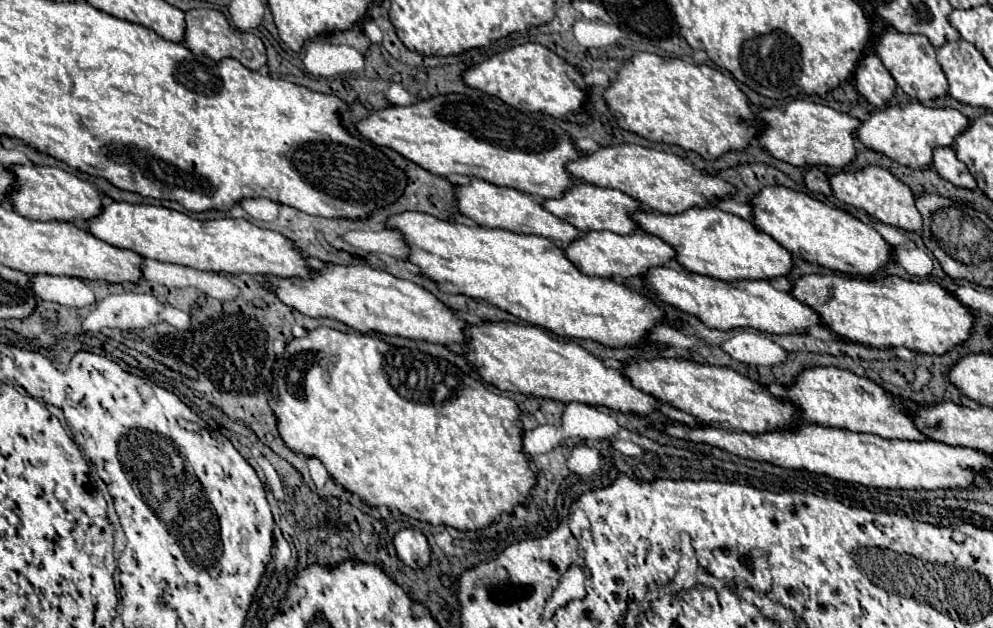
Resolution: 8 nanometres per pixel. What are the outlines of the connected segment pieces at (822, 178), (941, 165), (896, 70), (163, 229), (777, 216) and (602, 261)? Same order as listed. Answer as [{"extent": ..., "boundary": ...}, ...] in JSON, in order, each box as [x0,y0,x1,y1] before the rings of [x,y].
[{"extent":[804,167,832,195],"boundary":[[[810,167],[804,175],[804,183],[808,187],[808,191],[812,193],[822,193],[822,195],[832,195],[832,187],[828,181],[828,175],[824,171],[820,171],[818,167]]]},{"extent":[932,147,976,189],"boundary":[[[938,147],[934,151],[934,165],[932,165],[942,179],[950,181],[956,187],[964,189],[976,189],[976,181],[970,175],[968,167],[956,159],[956,153],[952,147]]]},{"extent":[876,29,948,101],"boundary":[[[890,29],[880,37],[876,45],[876,55],[882,59],[884,67],[890,71],[896,85],[906,95],[916,97],[918,101],[930,101],[936,97],[944,97],[948,93],[948,81],[942,73],[942,67],[936,61],[936,49],[922,35],[904,35],[896,29]]]},{"extent":[84,203,308,275],"boundary":[[[110,203],[102,211],[84,221],[90,235],[100,241],[106,241],[118,249],[134,251],[142,257],[192,267],[198,271],[214,273],[248,273],[248,275],[304,275],[308,263],[300,251],[292,251],[292,243],[284,235],[268,229],[260,229],[246,219],[212,219],[198,221],[180,211],[156,205],[134,205],[134,203]]]},{"extent":[750,185,890,275],"boundary":[[[768,185],[750,199],[750,205],[754,227],[770,235],[794,257],[802,257],[808,263],[846,275],[872,275],[890,259],[890,245],[870,225],[846,211],[828,207],[806,193]]]},{"extent":[562,231,676,279],"boundary":[[[588,231],[582,233],[578,239],[574,239],[572,243],[568,243],[568,247],[564,247],[562,251],[566,259],[584,275],[596,275],[596,277],[620,275],[624,279],[644,275],[646,269],[650,267],[666,265],[676,255],[670,245],[644,231],[634,231],[628,235],[618,235],[612,231]]]}]

